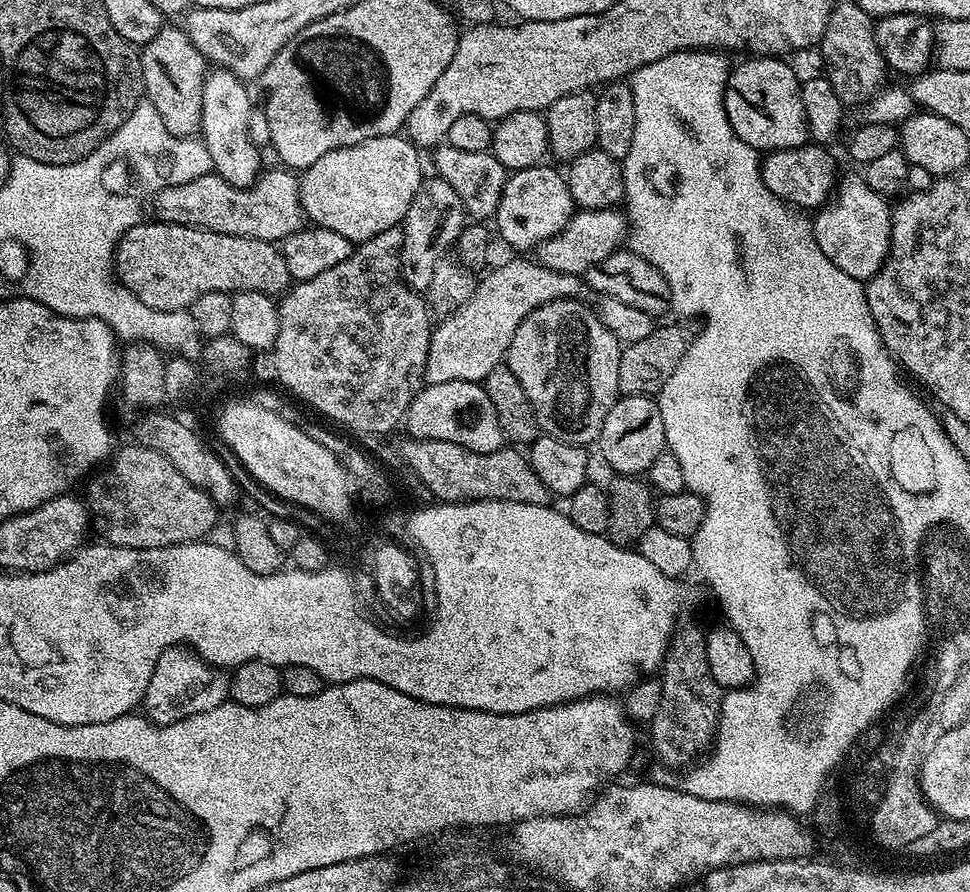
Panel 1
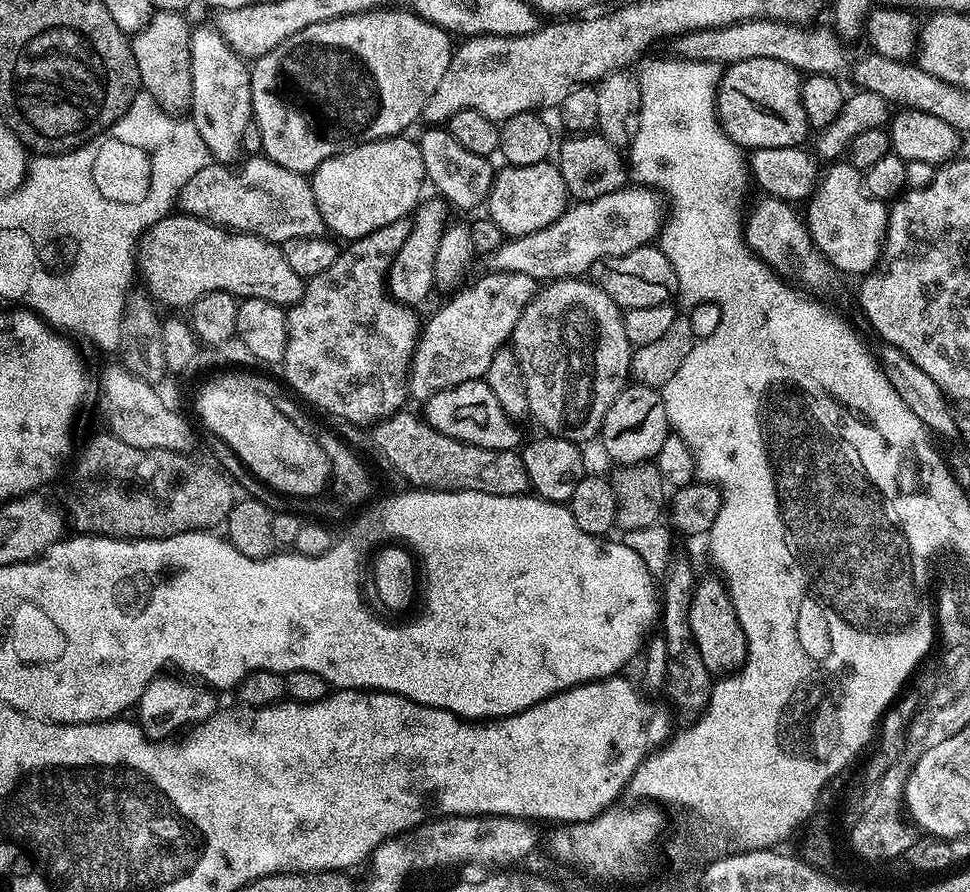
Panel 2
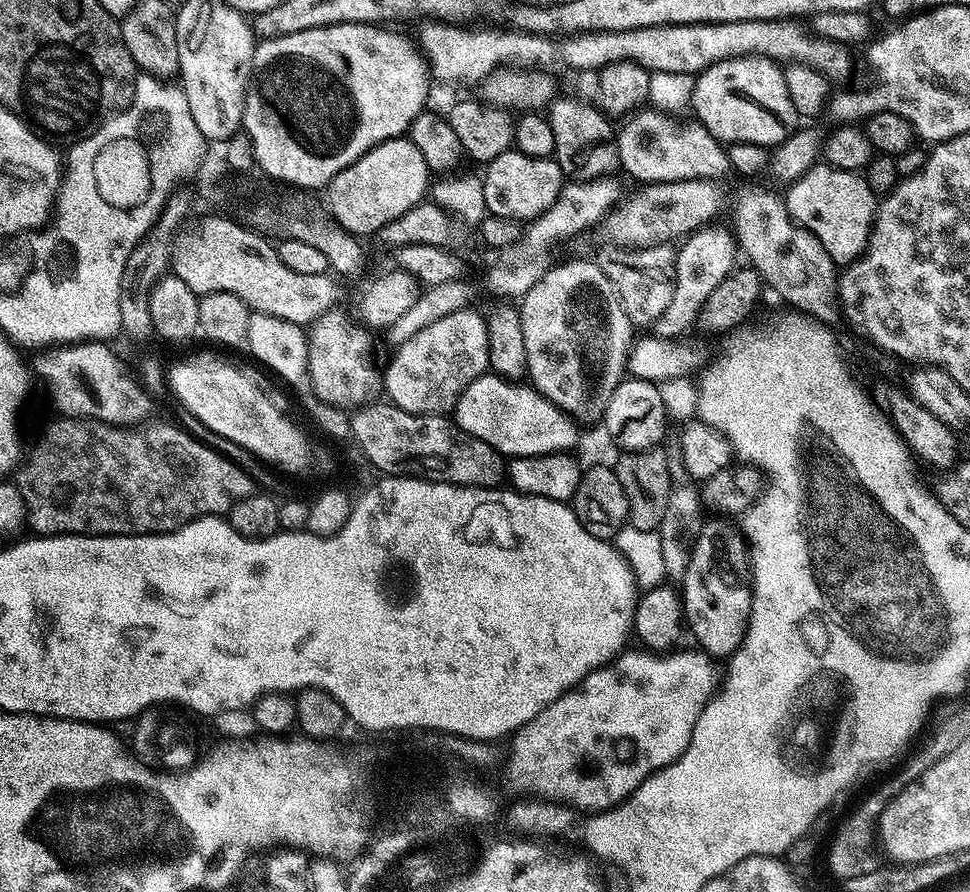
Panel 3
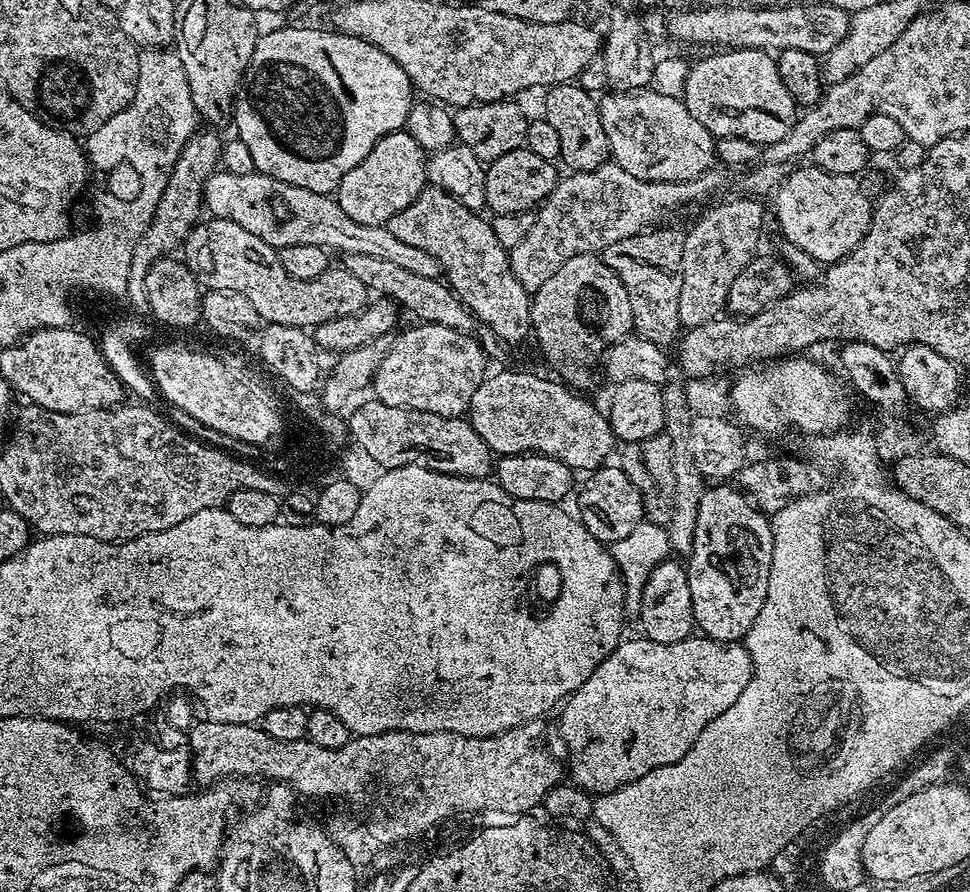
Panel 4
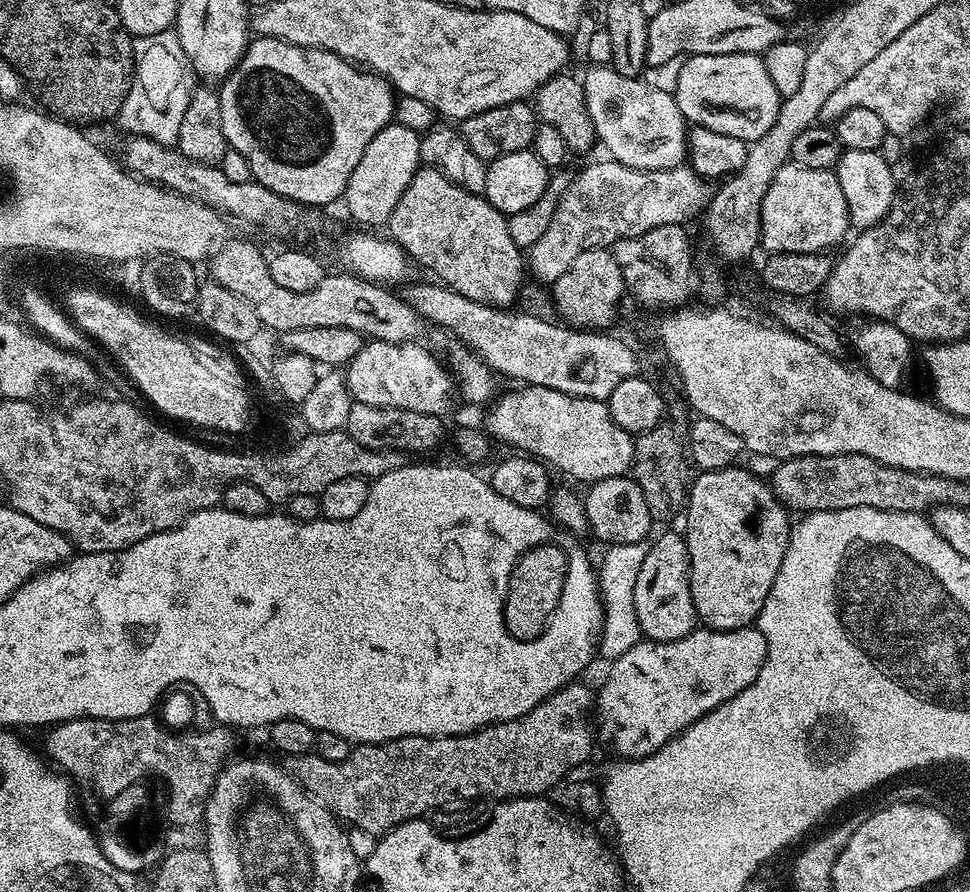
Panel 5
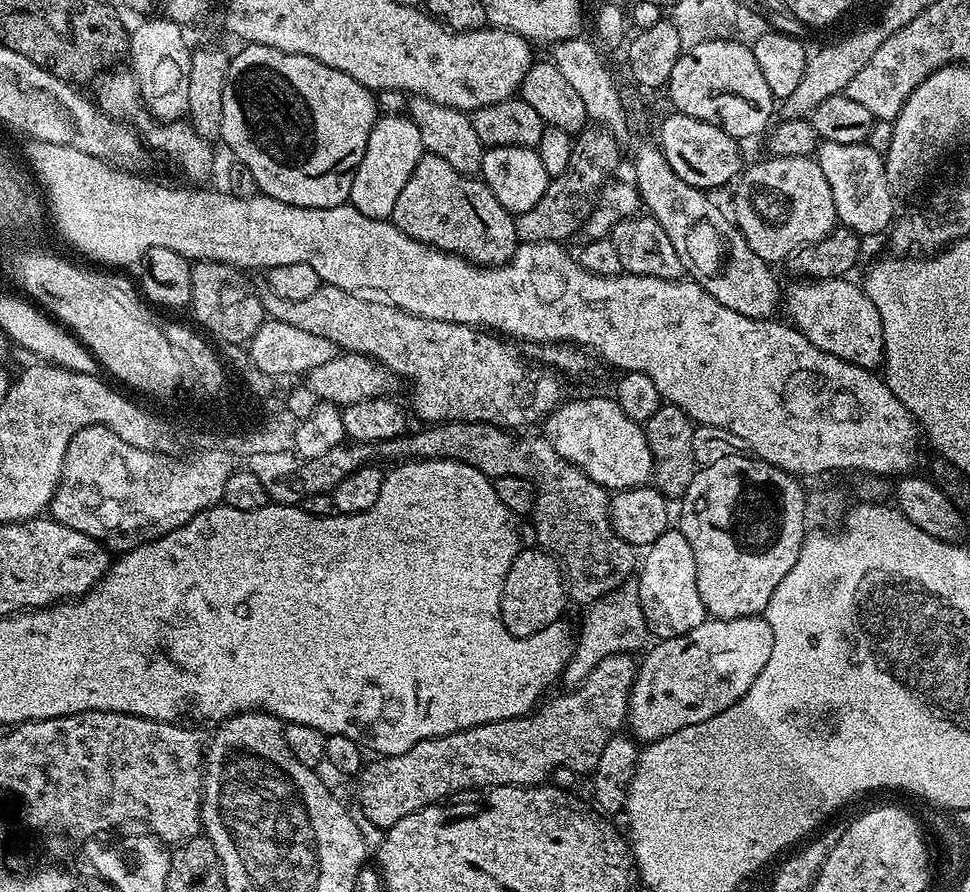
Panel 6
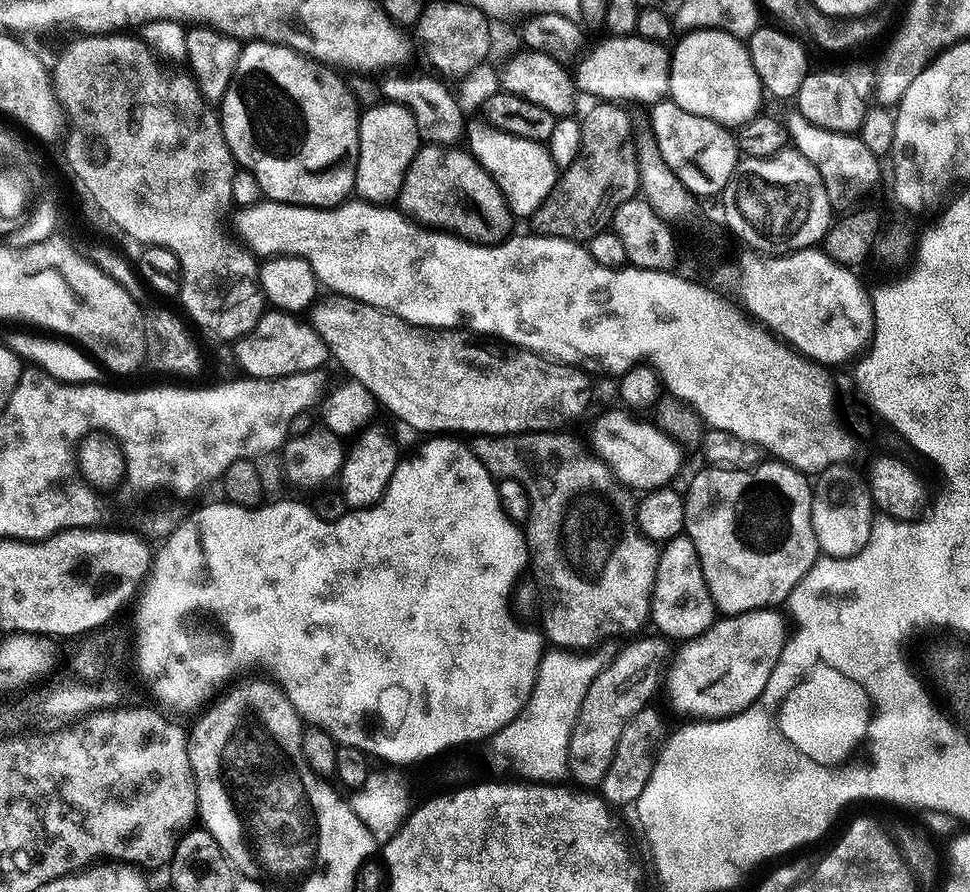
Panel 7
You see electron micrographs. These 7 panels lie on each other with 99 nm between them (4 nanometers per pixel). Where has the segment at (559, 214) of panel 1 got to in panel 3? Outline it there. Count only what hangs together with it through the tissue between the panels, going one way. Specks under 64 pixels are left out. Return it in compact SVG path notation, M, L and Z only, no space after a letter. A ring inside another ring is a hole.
M515 150L498 154L483 169L482 175L489 213L517 222L531 222L550 210L566 184L564 171L554 158L530 158Z

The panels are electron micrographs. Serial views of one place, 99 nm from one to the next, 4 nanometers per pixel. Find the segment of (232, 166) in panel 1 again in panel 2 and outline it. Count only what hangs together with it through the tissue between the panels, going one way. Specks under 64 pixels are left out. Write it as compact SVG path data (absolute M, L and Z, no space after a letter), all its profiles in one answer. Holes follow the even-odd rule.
M202 24L200 26L195 25L193 27L191 36L191 104L190 109L190 119L192 125L198 130L198 134L202 134L202 142L206 142L208 147L208 155L213 161L216 162L232 162L237 159L236 155L241 155L241 142L242 134L245 133L246 126L253 123L254 117L252 114L252 81L251 81L251 71L249 65L245 62L245 59L233 50L231 46L225 40L223 34L215 25Z

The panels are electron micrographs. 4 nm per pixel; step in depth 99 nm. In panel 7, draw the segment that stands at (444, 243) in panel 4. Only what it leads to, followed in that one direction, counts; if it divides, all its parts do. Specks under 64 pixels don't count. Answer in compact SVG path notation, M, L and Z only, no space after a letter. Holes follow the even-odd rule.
M425 143L402 178L399 211L409 220L438 232L448 232L473 244L500 244L513 235L514 217L494 178L460 146Z

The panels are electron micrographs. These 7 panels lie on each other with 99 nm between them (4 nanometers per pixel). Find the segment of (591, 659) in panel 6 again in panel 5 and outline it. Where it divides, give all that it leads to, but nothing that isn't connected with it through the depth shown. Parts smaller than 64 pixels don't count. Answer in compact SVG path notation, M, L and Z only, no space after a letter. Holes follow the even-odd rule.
M648 540L642 542L626 542L625 544L609 544L603 550L604 557L598 560L598 579L600 581L600 601L604 603L604 625L600 631L600 647L598 649L601 657L605 656L608 662L617 660L630 646L640 643L642 633L638 626L638 614L634 614L634 585L638 583L638 573L642 570L642 562L648 553Z

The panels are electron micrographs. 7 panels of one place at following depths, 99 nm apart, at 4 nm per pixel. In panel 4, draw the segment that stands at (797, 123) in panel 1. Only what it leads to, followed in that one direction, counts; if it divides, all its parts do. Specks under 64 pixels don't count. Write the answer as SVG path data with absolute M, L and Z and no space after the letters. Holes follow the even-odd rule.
M733 48L715 54L689 67L682 99L690 114L716 138L746 138L761 146L786 138L796 121L798 105L778 74L776 56L763 48Z

